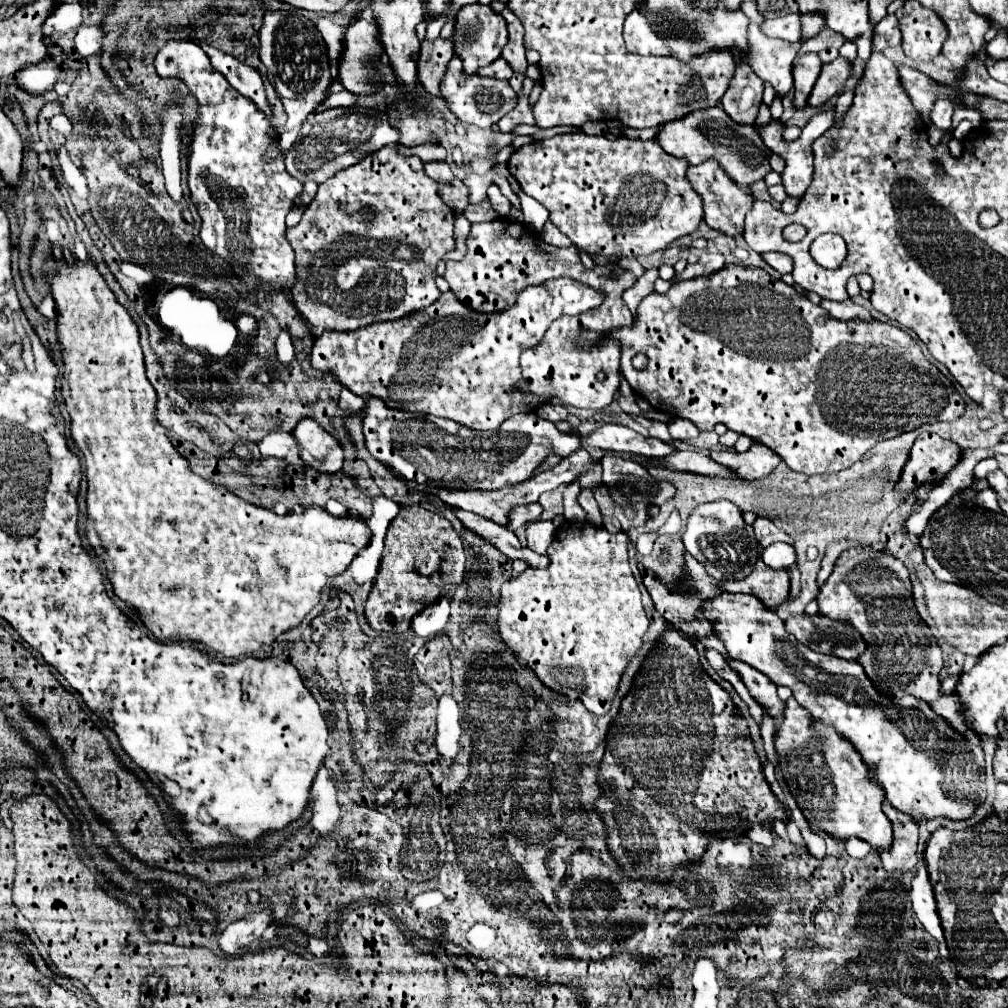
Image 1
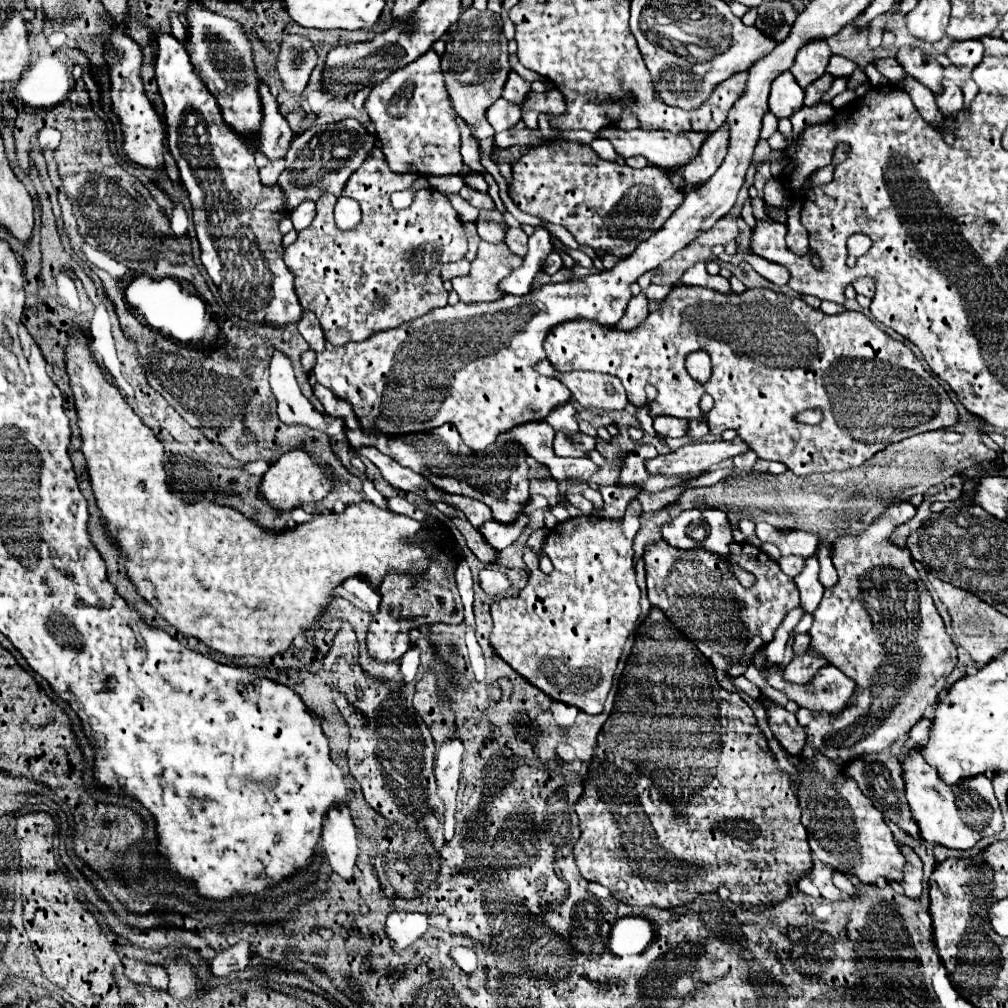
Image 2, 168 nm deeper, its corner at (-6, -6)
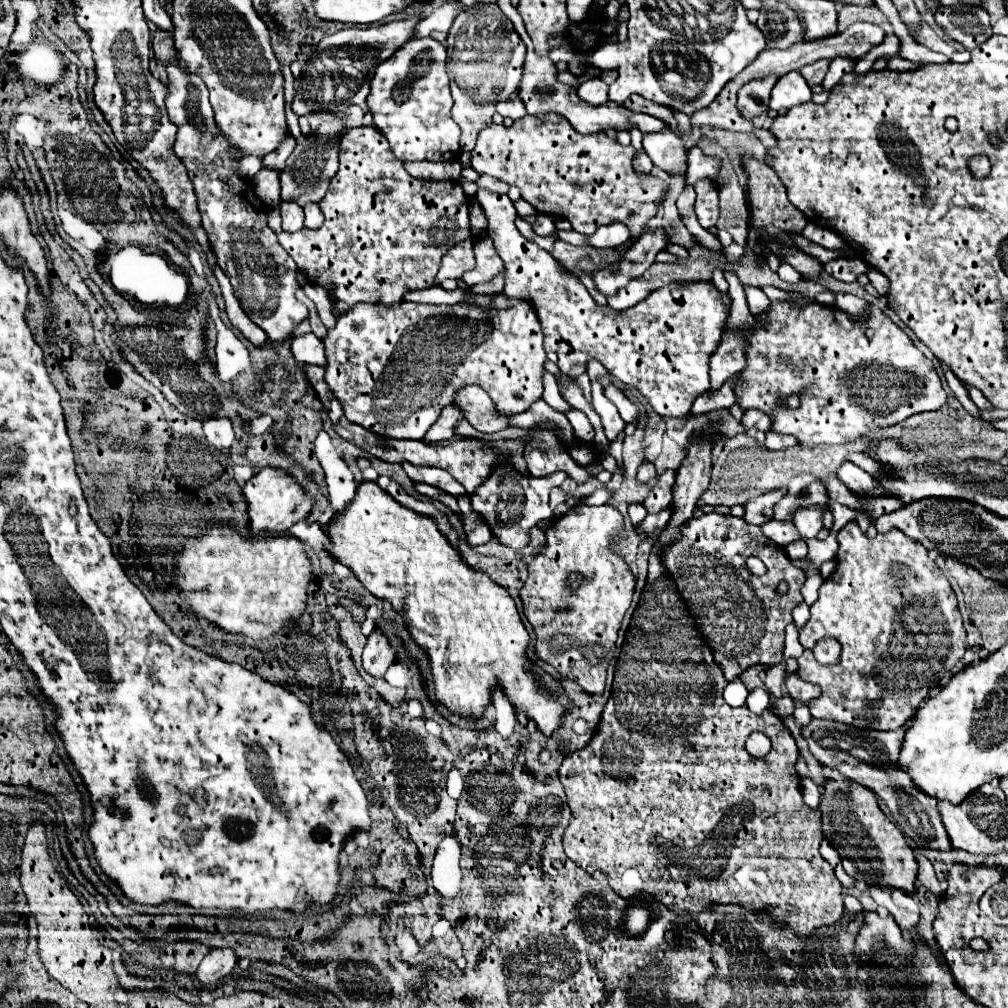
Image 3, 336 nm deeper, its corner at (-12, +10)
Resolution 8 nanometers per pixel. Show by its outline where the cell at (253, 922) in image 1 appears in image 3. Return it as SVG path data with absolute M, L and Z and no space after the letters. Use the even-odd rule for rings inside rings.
M215 948L209 950L209 954L199 964L195 976L203 986L215 986L221 982L237 964L237 958L233 956L231 948Z

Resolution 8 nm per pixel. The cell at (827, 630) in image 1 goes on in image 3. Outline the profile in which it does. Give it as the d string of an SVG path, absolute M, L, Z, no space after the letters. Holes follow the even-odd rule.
M797 674L787 676L785 684L787 684L787 692L789 692L789 696L791 696L793 700L803 702L803 704L809 704L813 698L819 698L819 696L821 696L821 690L819 690L815 684L809 684L809 682L799 680Z

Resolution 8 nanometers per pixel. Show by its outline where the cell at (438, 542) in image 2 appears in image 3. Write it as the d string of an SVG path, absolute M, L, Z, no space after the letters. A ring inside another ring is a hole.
M373 632L363 650L363 670L375 678L383 678L387 668L395 662L395 650L381 632Z

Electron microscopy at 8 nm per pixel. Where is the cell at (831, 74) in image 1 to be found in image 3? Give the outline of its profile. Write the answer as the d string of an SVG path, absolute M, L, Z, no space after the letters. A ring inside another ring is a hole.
M817 60L817 62L811 62L807 66L803 66L799 70L799 74L807 80L807 84L813 88L817 84L823 82L825 74L827 74L827 68L829 68L829 60Z

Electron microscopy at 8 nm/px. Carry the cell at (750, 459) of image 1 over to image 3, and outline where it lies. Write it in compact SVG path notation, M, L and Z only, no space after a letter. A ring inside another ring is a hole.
M771 430L765 432L765 446L767 446L767 448L781 450L781 448L795 446L795 444L797 444L797 438L795 438L795 436L789 436L789 434L775 434L775 432L771 432Z

